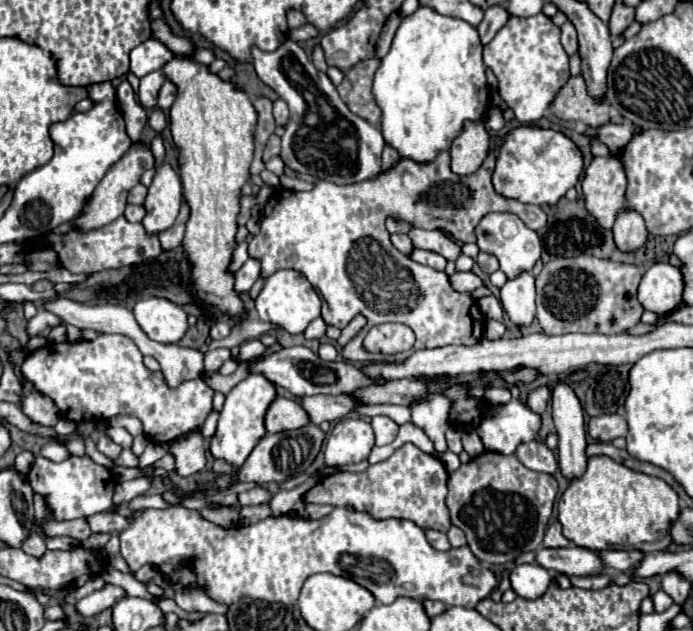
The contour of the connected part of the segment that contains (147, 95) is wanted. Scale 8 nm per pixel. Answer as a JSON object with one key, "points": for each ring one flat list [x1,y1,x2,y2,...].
{"points":[[159,70,141,78,141,86,139,86,139,94,137,96,139,96,139,102,141,102,143,108,155,108,157,94,159,94,163,82,165,82,165,76]]}

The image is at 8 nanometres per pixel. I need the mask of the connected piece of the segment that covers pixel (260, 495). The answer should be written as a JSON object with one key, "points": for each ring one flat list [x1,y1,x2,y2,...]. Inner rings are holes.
{"points":[[255,486,251,490,245,490,241,494,237,494,237,504,239,506,249,506,249,504,263,504,269,502,269,492,263,490,261,486]]}

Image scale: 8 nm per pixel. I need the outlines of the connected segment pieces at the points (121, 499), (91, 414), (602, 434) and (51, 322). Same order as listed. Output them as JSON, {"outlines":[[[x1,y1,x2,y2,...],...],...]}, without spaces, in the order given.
{"outlines":[[[137,478,137,480,129,480,129,482,119,482,115,486,113,502,115,504,129,504,135,496,145,494,149,484,151,484,151,478]],[[103,334,85,342,47,344,31,352,21,370,41,394,55,402,63,418,85,422,109,420,117,414,137,416,143,422,143,432,159,444,167,444,201,428,213,410,213,390,203,378,189,380,175,390,167,388,163,374,147,370,143,366,143,354,135,342,123,334]],[[601,414,589,420,589,436,595,442,613,442,619,436,627,436,627,422,619,414]],[[39,308,39,312,29,320,27,332,29,332,29,336,37,336,37,334,43,332,45,328,53,328,53,326,59,326,59,324,63,324,63,320,61,320,57,314]]]}

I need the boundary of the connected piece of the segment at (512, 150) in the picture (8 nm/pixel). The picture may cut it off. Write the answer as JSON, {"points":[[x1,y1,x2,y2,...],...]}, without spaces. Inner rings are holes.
{"points":[[521,124,521,126,513,128,503,138,501,146,497,148,497,166,493,172,493,188,503,198,513,198,523,204,539,204,539,206,541,204,555,204,561,196,565,196,565,192,569,188,573,188,577,184,581,172,583,172,583,156,579,152,579,148,573,144,573,140,569,140,563,132]]}

